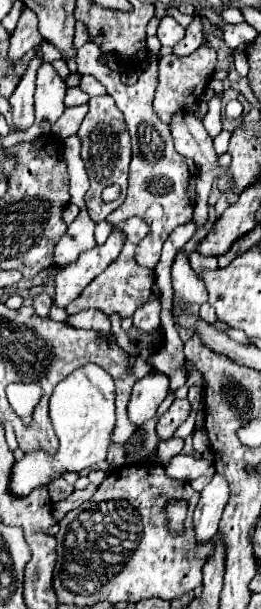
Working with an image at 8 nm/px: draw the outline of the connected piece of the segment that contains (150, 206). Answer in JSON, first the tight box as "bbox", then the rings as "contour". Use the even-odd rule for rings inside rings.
{"bbox":[78,41,198,269],"contour":[[[88,41],[80,51],[78,51],[78,73],[80,75],[92,75],[96,81],[100,81],[106,87],[106,93],[116,101],[116,107],[124,113],[128,133],[132,139],[132,161],[130,161],[130,177],[128,177],[128,195],[126,201],[112,211],[106,221],[116,225],[118,221],[124,221],[132,215],[142,217],[150,225],[150,233],[138,243],[136,249],[136,263],[148,269],[154,269],[164,241],[170,237],[170,233],[178,227],[184,225],[192,219],[194,211],[194,183],[198,179],[198,167],[194,161],[190,161],[188,169],[188,159],[182,157],[172,143],[172,133],[166,123],[160,121],[160,117],[154,113],[152,101],[154,101],[154,91],[158,85],[158,59],[156,55],[148,55],[142,65],[138,65],[138,81],[128,87],[120,81],[120,75],[116,71],[110,71],[106,65],[100,63],[102,51],[98,45]]]}

